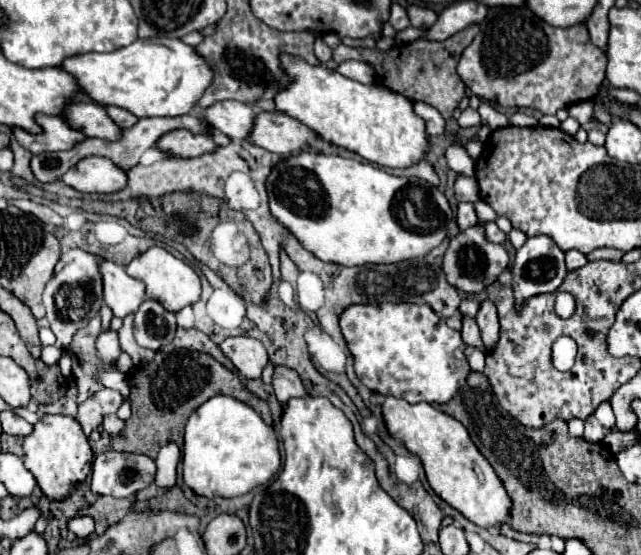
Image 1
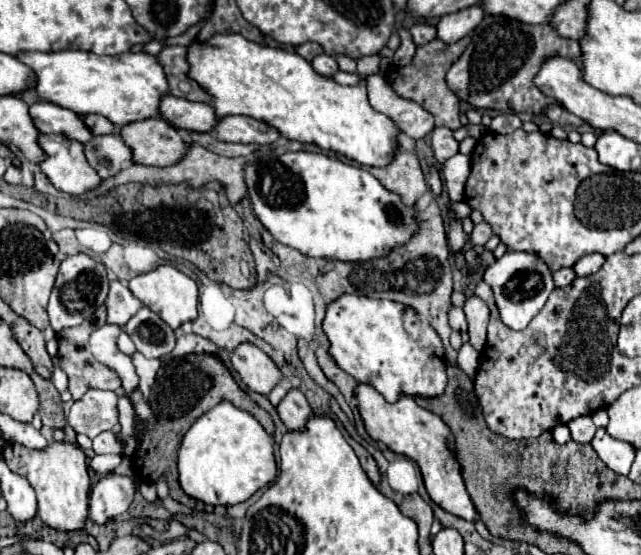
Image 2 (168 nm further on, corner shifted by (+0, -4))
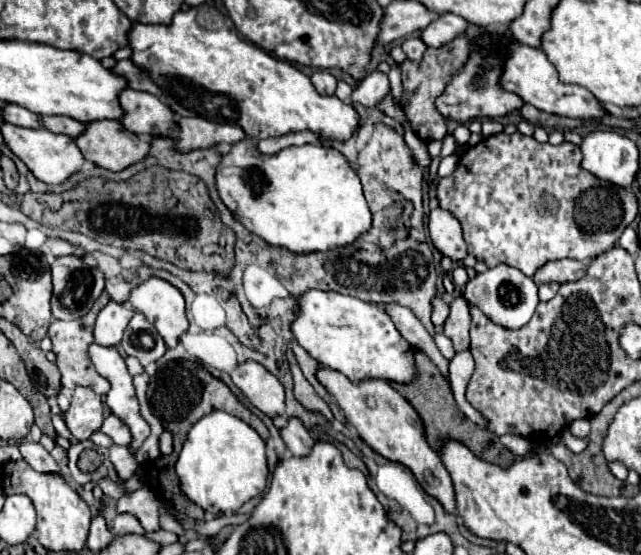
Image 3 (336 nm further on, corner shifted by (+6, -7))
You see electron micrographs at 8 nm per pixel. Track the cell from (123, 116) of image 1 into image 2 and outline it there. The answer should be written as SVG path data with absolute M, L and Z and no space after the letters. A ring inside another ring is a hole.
M85 114L85 116L79 116L83 120L83 124L91 130L91 134L113 134L117 130L115 124L111 124L105 116L99 116L99 114Z

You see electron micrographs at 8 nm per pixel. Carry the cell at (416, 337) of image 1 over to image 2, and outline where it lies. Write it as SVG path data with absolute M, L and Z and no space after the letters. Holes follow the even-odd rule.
M343 294L327 304L321 326L335 364L357 382L371 384L387 402L395 402L399 394L439 396L447 386L443 344L437 332L417 318L413 308L391 300Z

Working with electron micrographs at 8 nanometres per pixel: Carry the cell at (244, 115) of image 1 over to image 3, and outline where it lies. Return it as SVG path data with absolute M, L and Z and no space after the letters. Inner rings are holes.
M125 89L119 97L121 107L125 111L121 123L127 131L135 135L165 135L177 131L177 119L175 113L169 111L169 105L165 105L159 97L143 91Z

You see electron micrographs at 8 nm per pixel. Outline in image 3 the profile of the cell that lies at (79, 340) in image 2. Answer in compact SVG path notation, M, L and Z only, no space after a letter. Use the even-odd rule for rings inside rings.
M103 293L97 299L97 303L93 305L93 309L87 315L83 315L81 319L77 319L77 321L61 321L61 319L55 319L49 325L49 333L47 335L53 341L53 353L57 353L55 365L57 365L59 373L61 373L61 385L65 389L75 389L79 385L87 385L87 387L91 387L101 397L105 397L107 391L109 391L109 381L95 371L95 367L91 365L91 361L87 357L87 347L93 341L93 323L95 323L95 317L97 317L99 309L105 307L107 301L109 301L109 295Z

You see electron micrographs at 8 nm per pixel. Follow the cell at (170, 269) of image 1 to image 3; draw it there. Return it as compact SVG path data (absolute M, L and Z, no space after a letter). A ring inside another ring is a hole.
M153 275L137 285L129 295L129 303L155 325L167 347L175 347L189 327L181 291L161 277Z

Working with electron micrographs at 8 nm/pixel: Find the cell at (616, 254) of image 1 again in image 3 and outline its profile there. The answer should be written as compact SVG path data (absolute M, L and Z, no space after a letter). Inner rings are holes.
M575 259L549 261L549 263L545 263L545 265L533 275L533 281L535 281L537 285L551 283L551 281L557 281L557 283L577 281L577 279L581 279L581 277L585 275L587 265L589 265L589 263L581 263L581 261L575 261Z

